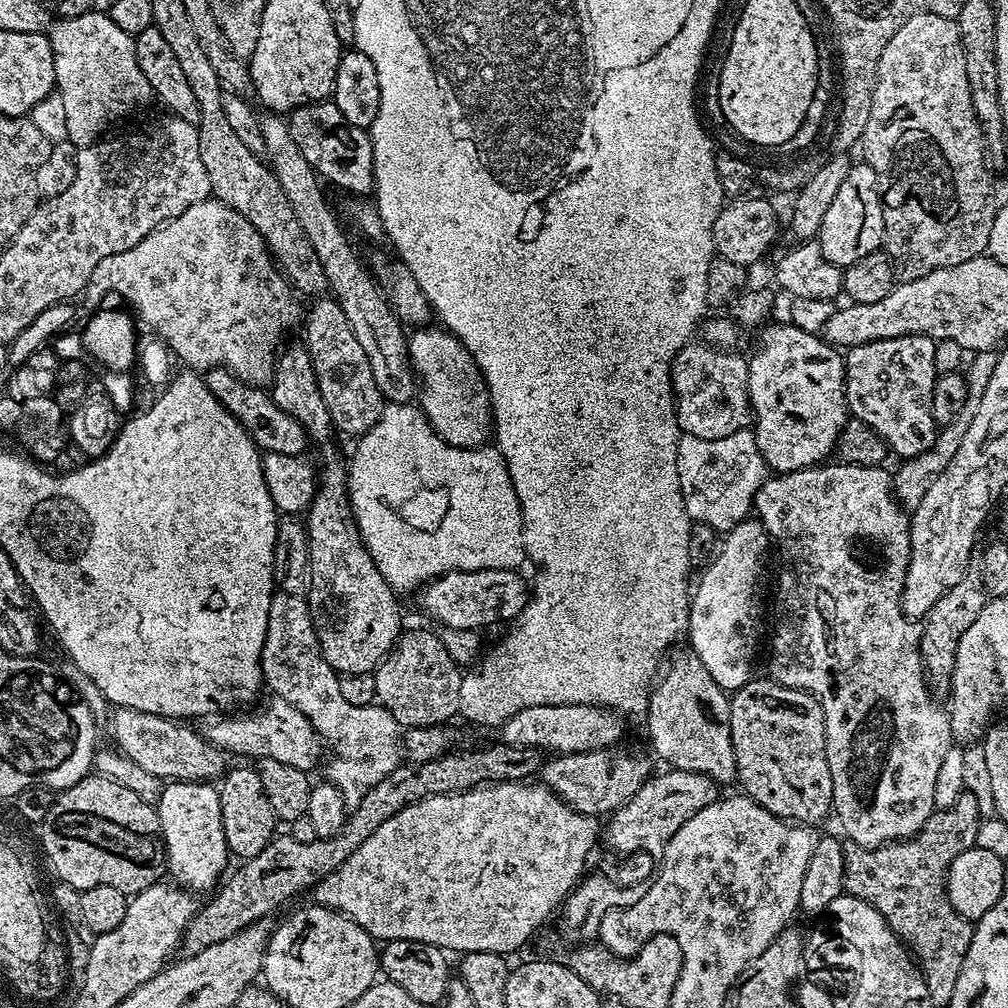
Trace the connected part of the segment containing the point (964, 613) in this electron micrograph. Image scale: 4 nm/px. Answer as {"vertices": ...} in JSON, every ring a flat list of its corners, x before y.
{"vertices":[[965,578,958,582,958,586,946,590,946,594,942,594,942,598,938,598,938,602,934,602,927,616,923,617,920,630,920,653,929,685,933,689,947,689,951,685,958,642,962,642,962,634,970,630,974,618,978,618,978,614,982,614,984,609,986,593,975,579,972,580]]}

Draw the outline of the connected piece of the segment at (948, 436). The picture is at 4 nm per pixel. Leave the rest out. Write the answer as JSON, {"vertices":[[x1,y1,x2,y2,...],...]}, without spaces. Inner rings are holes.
{"vertices":[[989,350,986,352,977,352,967,361,966,371,963,373,964,381,968,387,968,397,966,398,966,406,962,406,962,410,958,414,958,418,954,418,954,422,943,425,937,431,936,443,932,445,930,450,926,450,922,454,905,459,904,464,892,476,892,490,896,493,896,499,900,501,905,509,914,510,918,506,918,502,922,502,922,498,926,494,926,490,931,486,932,479,942,474,942,470,946,470,946,466,950,466,950,458,954,458,958,446,962,446,962,437,966,435,966,430,970,430,970,422,974,422,974,414,978,414,978,402,982,398,982,394,986,394,986,385,990,382,990,374,994,374,994,366,996,365,997,353]]}

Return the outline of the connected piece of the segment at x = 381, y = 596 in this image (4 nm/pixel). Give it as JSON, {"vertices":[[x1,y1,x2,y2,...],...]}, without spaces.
{"vertices":[[328,448,324,452,324,465,318,468,318,487,316,489,316,497,312,500,312,505,306,513,306,527,308,529,308,545,310,546,310,586,308,587,308,609,310,610,310,618,314,622,314,634,318,638,318,646,322,658,326,658,326,662,340,676,353,676,354,674,366,674,367,672,375,673,380,667,383,660,388,657,388,651,396,645,396,639,400,637,402,625,400,625,400,604,397,593,386,582,386,578,382,578,382,574,378,570,378,566,374,562,374,558,370,554,370,550,364,545,364,540,360,537,360,531,356,525,356,520,352,516,352,503,348,500,348,470,345,461,340,461,336,457,336,452,332,448]]}

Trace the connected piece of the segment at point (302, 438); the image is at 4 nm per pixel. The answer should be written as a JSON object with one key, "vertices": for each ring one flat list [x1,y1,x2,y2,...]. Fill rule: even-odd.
{"vertices":[[212,368,203,373,202,379,210,394,214,394,220,405,244,427,246,434,256,443,261,453,305,455,304,447,309,447,310,444,306,430,295,418,286,414,286,410,278,407,263,387,242,382,228,368]]}

